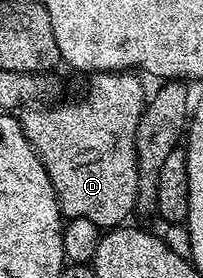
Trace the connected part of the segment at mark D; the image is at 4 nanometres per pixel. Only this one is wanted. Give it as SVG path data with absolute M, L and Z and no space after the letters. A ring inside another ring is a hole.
M134 71L97 72L88 79L91 81L87 84L87 100L71 100L68 104L56 103L54 106L27 106L18 113L17 119L21 130L25 134L25 138L29 138L29 146L33 146L37 158L41 158L41 166L45 166L45 170L53 182L55 197L59 199L59 210L64 217L81 218L84 216L89 218L89 222L93 222L101 230L110 230L120 227L126 221L123 219L130 212L134 213L136 211L135 203L139 197L139 171L137 170L137 158L135 157L135 131L145 107L145 92L143 96L143 84L138 78L140 79Z

